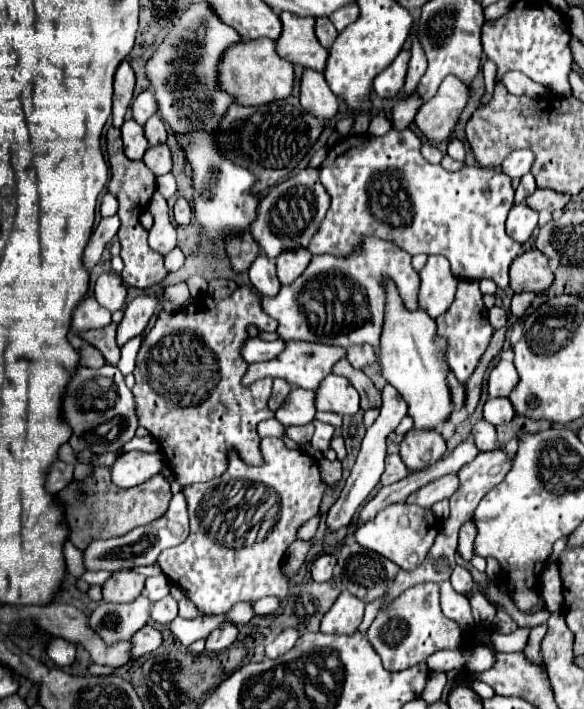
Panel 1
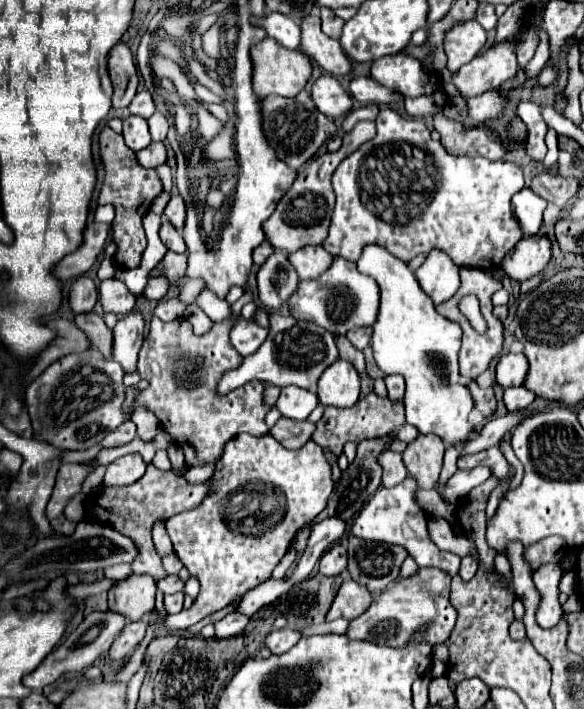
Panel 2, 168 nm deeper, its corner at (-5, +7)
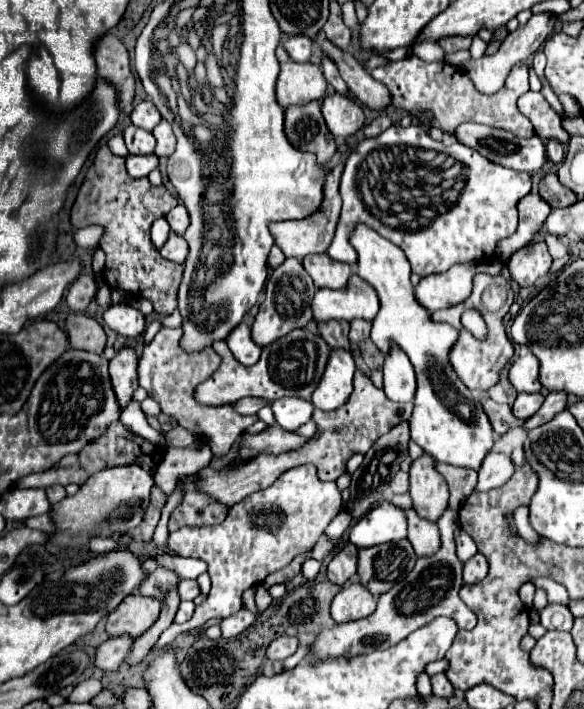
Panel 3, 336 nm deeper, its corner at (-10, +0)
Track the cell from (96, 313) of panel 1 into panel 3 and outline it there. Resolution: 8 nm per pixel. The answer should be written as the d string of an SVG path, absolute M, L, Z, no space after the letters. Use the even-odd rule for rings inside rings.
M81 274L67 292L67 304L73 312L85 312L97 294L97 282L93 276Z

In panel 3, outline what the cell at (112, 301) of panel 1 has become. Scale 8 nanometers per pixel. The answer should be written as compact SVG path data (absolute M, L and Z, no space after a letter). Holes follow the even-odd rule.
M111 304L103 314L105 324L125 338L137 338L145 330L143 314L131 304Z

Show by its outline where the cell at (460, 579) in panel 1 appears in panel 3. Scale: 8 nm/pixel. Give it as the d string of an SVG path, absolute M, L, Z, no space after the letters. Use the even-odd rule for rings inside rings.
M475 554L465 566L463 566L463 580L467 584L477 584L487 576L487 560L483 554Z

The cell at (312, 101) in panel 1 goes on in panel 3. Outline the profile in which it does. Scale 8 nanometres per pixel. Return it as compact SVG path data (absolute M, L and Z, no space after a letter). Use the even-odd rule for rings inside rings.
M327 96L321 104L323 118L335 138L347 138L363 126L363 110L347 96Z

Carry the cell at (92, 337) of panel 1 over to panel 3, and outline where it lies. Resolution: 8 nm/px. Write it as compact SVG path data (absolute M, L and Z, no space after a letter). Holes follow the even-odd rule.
M69 314L67 318L67 334L69 342L77 350L87 350L95 354L103 354L105 350L105 332L103 326L85 314Z

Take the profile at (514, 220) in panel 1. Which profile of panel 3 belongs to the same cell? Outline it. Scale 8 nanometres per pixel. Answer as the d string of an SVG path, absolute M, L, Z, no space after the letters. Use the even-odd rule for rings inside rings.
M531 192L525 198L521 198L517 208L519 208L517 232L511 238L505 238L495 249L495 256L500 260L507 260L513 252L531 244L533 238L541 232L541 226L551 212L551 206L537 192Z

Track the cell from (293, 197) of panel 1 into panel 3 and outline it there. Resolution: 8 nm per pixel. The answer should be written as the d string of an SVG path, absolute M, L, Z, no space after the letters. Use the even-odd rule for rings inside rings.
M341 160L337 166L333 166L327 172L327 178L325 178L325 184L323 184L323 202L321 202L321 208L315 214L311 214L303 220L287 220L287 222L271 224L273 240L283 250L285 256L293 256L297 260L303 260L307 254L321 254L321 252L327 252L327 248L331 246L331 240L335 236L335 226L337 226L339 214L341 214L339 178L341 178L343 166L345 166L345 162Z

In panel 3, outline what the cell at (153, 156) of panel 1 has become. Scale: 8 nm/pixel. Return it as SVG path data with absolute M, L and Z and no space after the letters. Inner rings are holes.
M147 154L147 156L127 156L127 172L131 178L143 178L149 176L149 172L153 172L159 166L159 158L155 154Z

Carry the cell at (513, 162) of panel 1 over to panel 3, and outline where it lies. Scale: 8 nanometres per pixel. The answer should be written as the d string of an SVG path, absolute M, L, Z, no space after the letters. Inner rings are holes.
M551 140L551 142L547 144L547 156L549 156L549 160L551 160L553 164L559 164L559 162L563 160L563 154L565 154L565 148L563 148L557 140Z

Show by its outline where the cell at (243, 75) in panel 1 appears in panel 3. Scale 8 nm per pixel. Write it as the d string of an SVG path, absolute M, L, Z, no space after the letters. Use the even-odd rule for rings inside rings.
M283 46L277 48L277 60L281 62L281 72L279 72L279 78L277 78L277 102L279 106L287 108L287 106L293 106L293 104L307 104L311 100L319 100L323 94L325 94L325 88L327 88L327 80L323 78L323 70L313 64L313 62L295 62L287 56L287 52L283 50Z

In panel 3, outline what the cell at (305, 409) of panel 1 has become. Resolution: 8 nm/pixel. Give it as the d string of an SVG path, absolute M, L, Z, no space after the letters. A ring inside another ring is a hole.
M279 398L279 402L271 402L271 410L277 424L283 426L283 430L293 432L311 420L315 406L303 398Z

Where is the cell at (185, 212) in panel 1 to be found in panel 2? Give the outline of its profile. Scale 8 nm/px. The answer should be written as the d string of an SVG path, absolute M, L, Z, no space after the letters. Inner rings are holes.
M174 195L174 197L168 201L168 205L166 205L166 209L164 209L164 217L166 217L178 231L182 231L184 219L186 219L186 205L184 205L184 201L182 201L180 195Z

